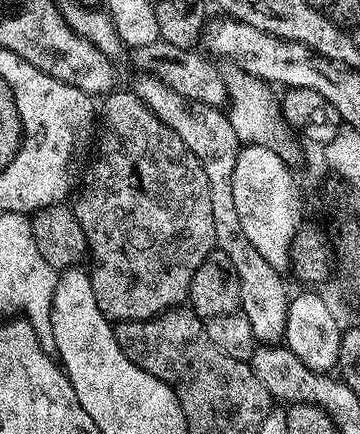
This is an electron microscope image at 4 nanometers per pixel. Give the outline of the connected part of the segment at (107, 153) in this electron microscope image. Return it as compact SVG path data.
M113 91L104 101L105 106L99 109L99 132L95 137L97 158L86 171L85 182L82 185L80 182L75 212L89 244L91 261L93 257L89 278L99 311L110 323L146 321L188 302L195 271L199 271L199 263L215 248L211 187L199 159L195 159L183 139L158 119L136 93Z

